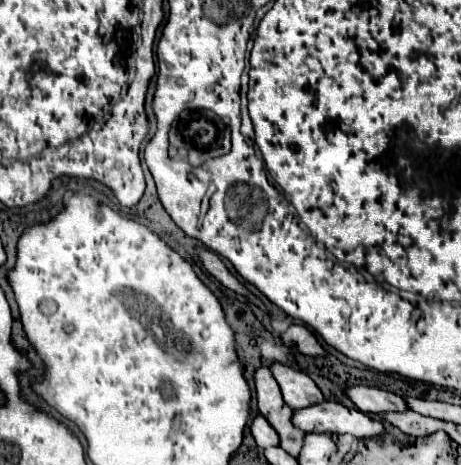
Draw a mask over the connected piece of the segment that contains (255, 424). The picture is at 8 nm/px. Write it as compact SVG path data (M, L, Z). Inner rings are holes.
M256 415L256 417L252 419L250 433L252 433L256 445L262 447L262 449L264 449L264 445L278 445L278 441L276 441L276 431L268 425L268 421L266 421L262 415Z

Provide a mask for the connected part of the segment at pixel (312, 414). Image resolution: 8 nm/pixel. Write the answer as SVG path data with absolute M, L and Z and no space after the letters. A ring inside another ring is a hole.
M322 401L308 409L294 409L292 425L304 433L348 433L362 439L384 433L384 425L380 421L336 401Z

